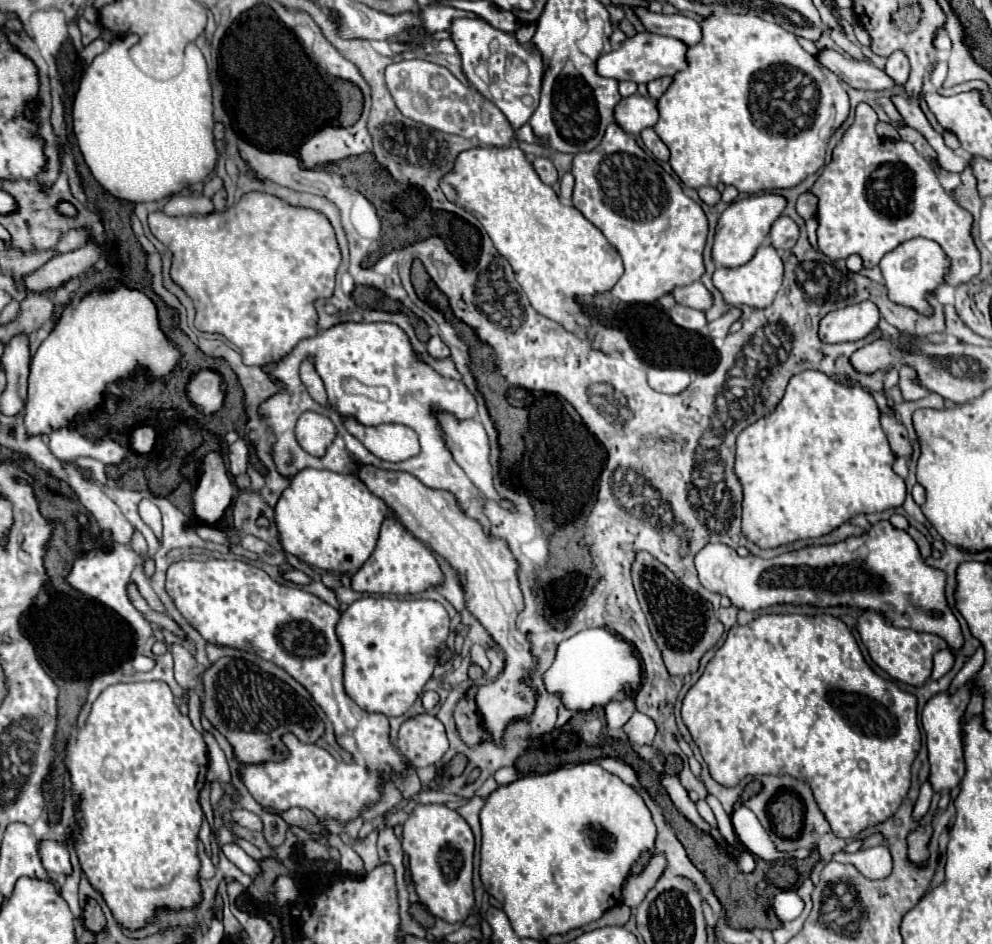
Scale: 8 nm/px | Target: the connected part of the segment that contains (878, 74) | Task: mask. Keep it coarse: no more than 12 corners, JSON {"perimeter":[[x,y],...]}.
{"perimeter":[[822,48],[816,60],[856,90],[892,90],[884,70]]}

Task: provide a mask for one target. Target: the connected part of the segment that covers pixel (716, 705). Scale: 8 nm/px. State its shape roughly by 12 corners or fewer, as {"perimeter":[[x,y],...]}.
{"perimeter":[[830,614],[732,626],[682,700],[726,788],[844,840],[898,810],[916,696]]}

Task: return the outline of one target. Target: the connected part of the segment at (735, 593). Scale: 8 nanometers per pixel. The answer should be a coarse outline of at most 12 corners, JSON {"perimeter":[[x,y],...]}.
{"perimeter":[[888,520],[772,560],[706,544],[742,610],[854,606],[962,646],[946,574]]}

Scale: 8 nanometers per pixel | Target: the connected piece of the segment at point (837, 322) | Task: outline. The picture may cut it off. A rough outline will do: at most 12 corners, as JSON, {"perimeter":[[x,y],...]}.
{"perimeter":[[860,302],[818,322],[822,342],[854,342],[880,320],[876,304]]}

